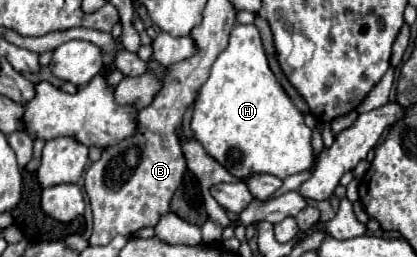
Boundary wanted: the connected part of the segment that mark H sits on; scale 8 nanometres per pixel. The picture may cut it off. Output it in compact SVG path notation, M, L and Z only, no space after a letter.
M237 24L231 30L229 46L199 90L191 130L205 152L241 180L255 174L287 178L313 166L311 128L273 76L255 24Z

